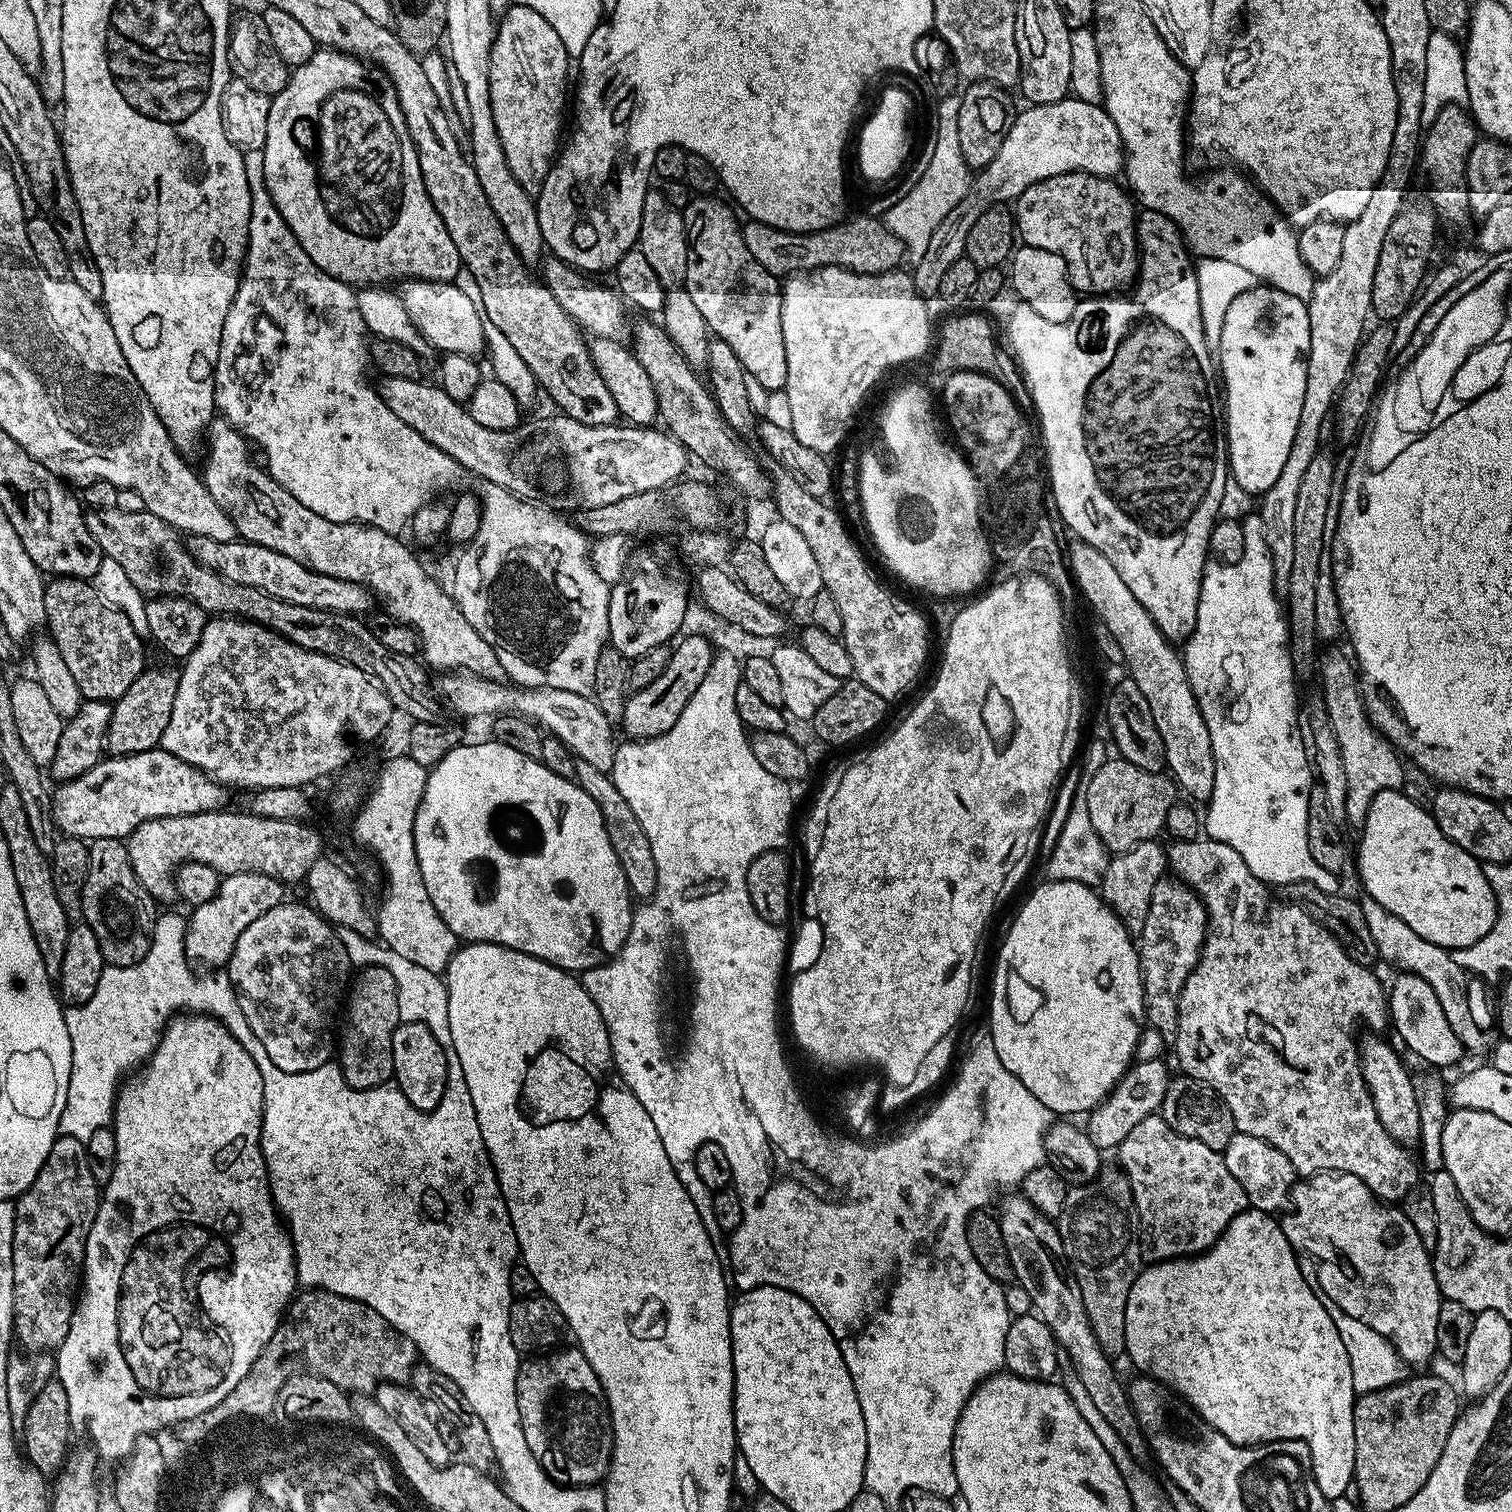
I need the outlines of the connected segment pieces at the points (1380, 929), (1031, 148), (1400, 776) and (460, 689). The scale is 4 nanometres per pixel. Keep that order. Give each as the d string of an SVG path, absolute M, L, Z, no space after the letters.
M1364 898L1360 900L1362 914L1366 914L1366 923L1370 929L1370 934L1374 937L1374 944L1378 946L1378 954L1383 963L1393 964L1396 970L1401 973L1409 972L1412 975L1418 975L1430 984L1431 989L1437 994L1439 1005L1442 1006L1446 1019L1450 1022L1450 1029L1454 1030L1461 1046L1469 1053L1484 1052L1487 1053L1490 1048L1489 1033L1473 1023L1469 1007L1466 1002L1468 997L1468 974L1458 962L1454 962L1451 951L1442 946L1434 946L1434 942L1426 942L1422 934L1414 934L1402 918L1390 914L1378 902Z
M1067 96L1060 101L1025 108L1013 115L998 154L994 154L992 161L971 177L962 202L958 202L954 210L938 222L926 246L926 254L915 261L913 268L916 269L911 269L910 275L916 292L922 298L928 300L937 295L946 270L962 257L970 228L988 208L1004 206L1007 200L1015 202L1030 186L1064 173L1084 172L1111 179L1123 171L1124 144L1114 120L1103 105Z
M1328 648L1325 652L1323 649L1318 660L1321 692L1319 695L1323 699L1330 726L1334 730L1334 738L1338 742L1338 750L1342 754L1342 770L1346 774L1348 787L1344 815L1349 821L1352 819L1363 822L1370 810L1373 795L1382 790L1400 790L1405 787L1405 761L1388 741L1388 737L1368 719L1358 669L1353 657L1345 649L1344 652L1340 648Z
M450 672L442 680L440 690L443 701L464 716L519 715L538 723L551 735L557 737L579 760L611 773L616 744L612 736L613 723L608 720L589 695L574 694L553 687L521 688L503 681L482 679L468 672Z

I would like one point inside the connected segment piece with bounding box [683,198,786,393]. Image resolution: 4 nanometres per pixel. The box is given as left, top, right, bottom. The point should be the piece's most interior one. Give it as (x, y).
(739, 300)

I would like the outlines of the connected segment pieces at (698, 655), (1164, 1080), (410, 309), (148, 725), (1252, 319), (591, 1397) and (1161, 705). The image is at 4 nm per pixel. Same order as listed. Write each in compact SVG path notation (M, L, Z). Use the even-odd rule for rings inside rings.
M683 636L675 641L666 662L666 670L662 670L662 674L658 674L658 678L654 678L650 686L635 689L625 699L622 727L629 732L629 737L648 740L652 736L666 734L666 730L670 730L670 726L678 722L686 702L694 698L694 690L702 686L702 678L706 678L706 670L710 670L712 665L714 647L704 636Z
M1163 1059L1136 1060L1125 1072L1123 1078L1112 1087L1107 1098L1097 1108L1087 1113L1086 1131L1090 1142L1094 1142L1094 1146L1098 1146L1102 1150L1119 1149L1126 1134L1130 1134L1130 1130L1134 1130L1134 1126L1138 1126L1138 1122L1142 1122L1142 1118L1159 1113L1162 1102L1166 1098L1170 1079L1170 1073L1164 1063Z
M405 280L399 285L398 295L411 324L429 347L440 350L442 354L460 353L473 358L485 351L483 315L471 293L464 292L453 281Z
M145 667L138 678L130 685L130 690L122 694L112 704L106 748L112 756L133 756L139 752L148 752L157 747L170 723L170 710L174 710L174 694L178 690L180 673L172 668Z
M1257 286L1246 290L1246 294L1238 294L1234 302L1230 302L1230 310L1226 310L1226 322L1222 322L1222 342L1218 353L1218 376L1222 381L1222 408L1226 413L1226 439L1228 442L1228 467L1231 479L1244 492L1263 494L1274 486L1278 474L1282 474L1282 465L1290 454L1290 446L1294 443L1294 430L1298 430L1298 417L1302 414L1302 398L1306 394L1306 366L1310 354L1310 314L1307 303L1298 301L1293 295L1282 290Z
M561 1347L559 1350L548 1350L543 1354L533 1355L531 1358L525 1359L523 1363L521 1363L520 1369L518 1370L518 1378L516 1379L518 1414L522 1418L522 1434L530 1446L534 1458L538 1458L542 1470L546 1470L546 1474L555 1484L565 1486L596 1486L607 1477L608 1462L612 1459L612 1421L606 1418L604 1391L598 1382L598 1374L594 1374L594 1366L590 1366L586 1354L582 1354L579 1347L571 1347L572 1348Z
M1073 539L1072 545L1066 548L1066 563L1075 587L1080 588L1082 595L1088 599L1093 608L1095 619L1106 624L1114 639L1122 646L1125 655L1123 667L1134 682L1138 682L1138 690L1146 698L1150 706L1150 714L1154 714L1154 722L1158 725L1158 734L1162 734L1162 746L1166 746L1166 768L1177 785L1193 801L1206 802L1212 796L1214 786L1214 754L1210 746L1210 730L1206 730L1206 718L1202 718L1202 710L1196 701L1194 690L1188 684L1188 675L1184 669L1181 653L1174 649L1173 641L1167 640L1158 630L1154 618L1134 598L1130 586L1122 582L1118 570L1110 566L1110 558L1106 558L1094 546L1085 540Z

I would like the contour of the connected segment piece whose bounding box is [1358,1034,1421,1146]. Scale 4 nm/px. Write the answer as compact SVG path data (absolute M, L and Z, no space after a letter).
M1368 1034L1359 1041L1360 1069L1364 1075L1366 1086L1372 1095L1374 1110L1378 1110L1378 1118L1390 1135L1397 1142L1405 1146L1414 1146L1421 1143L1419 1102L1415 1098L1413 1077L1408 1077L1400 1056L1380 1037L1380 1034Z

